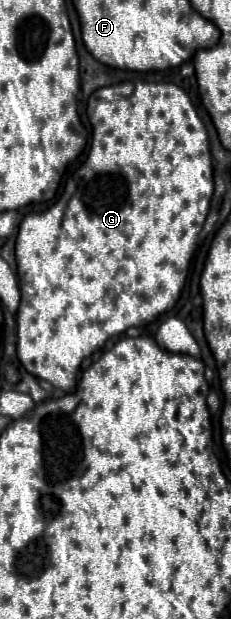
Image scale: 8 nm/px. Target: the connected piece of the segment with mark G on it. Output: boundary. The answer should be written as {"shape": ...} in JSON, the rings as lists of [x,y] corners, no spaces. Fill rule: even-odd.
{"shape":[[[135,81],[102,87],[94,91],[88,99],[88,117],[92,123],[92,145],[90,145],[88,159],[70,177],[64,193],[48,211],[24,217],[24,221],[18,226],[16,238],[17,277],[20,285],[24,285],[20,289],[22,305],[16,315],[18,317],[18,359],[28,373],[48,381],[52,387],[62,389],[66,393],[76,391],[76,373],[80,369],[80,363],[86,357],[90,357],[94,351],[102,349],[112,335],[120,335],[128,327],[140,327],[140,325],[152,323],[176,305],[188,277],[188,265],[196,251],[198,235],[212,209],[212,197],[214,197],[212,157],[208,149],[206,127],[200,121],[190,97],[174,83]]]}

